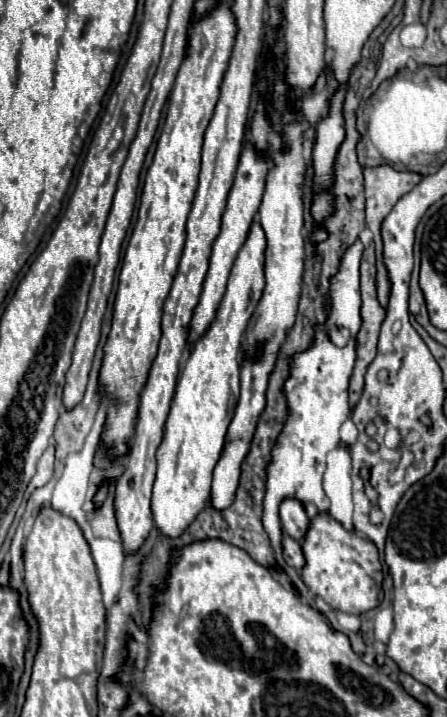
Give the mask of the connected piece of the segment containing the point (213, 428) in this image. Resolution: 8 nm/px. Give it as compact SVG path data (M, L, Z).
M253 224L233 264L227 292L215 322L195 342L189 362L179 374L165 436L157 450L157 480L153 486L151 514L159 532L177 538L197 518L209 500L211 474L225 444L225 434L239 400L239 350L247 322L263 292L265 234Z

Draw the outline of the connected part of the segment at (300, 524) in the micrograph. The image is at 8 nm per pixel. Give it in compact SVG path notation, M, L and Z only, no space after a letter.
M283 500L281 504L281 524L283 524L283 532L291 538L295 538L297 542L303 542L307 526L309 526L309 518L305 514L305 508L301 502L297 500Z

